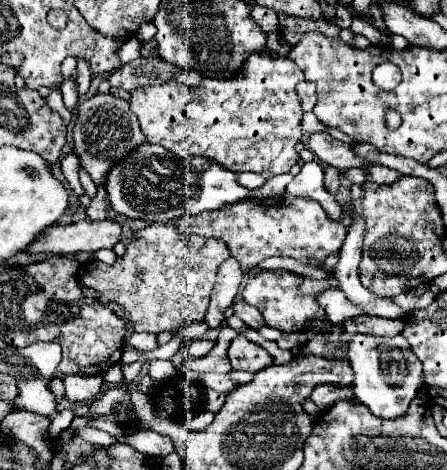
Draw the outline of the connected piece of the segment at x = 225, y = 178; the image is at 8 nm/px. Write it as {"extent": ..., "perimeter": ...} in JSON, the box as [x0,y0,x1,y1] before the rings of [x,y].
{"extent":[106,144,248,224],"perimeter":[[[140,144],[138,148],[132,150],[132,154],[126,154],[122,162],[114,164],[108,174],[106,174],[106,192],[108,192],[108,202],[114,208],[114,212],[124,214],[128,218],[140,218],[144,222],[158,222],[164,224],[168,220],[176,220],[184,214],[200,214],[204,210],[216,210],[220,206],[228,206],[234,202],[240,202],[248,198],[248,188],[240,186],[234,180],[234,172],[224,170],[220,164],[210,162],[208,158],[202,156],[192,156],[192,158],[180,158],[176,154],[170,154],[162,146],[156,144]]]}

